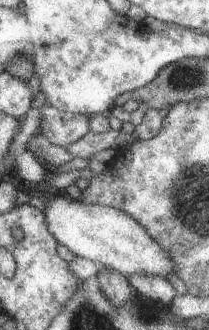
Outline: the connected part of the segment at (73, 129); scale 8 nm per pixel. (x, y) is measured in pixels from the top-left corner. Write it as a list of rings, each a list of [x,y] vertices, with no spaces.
[[[49,104],[41,109],[43,118],[38,132],[52,145],[66,148],[91,131],[89,118],[86,115],[69,114]]]

